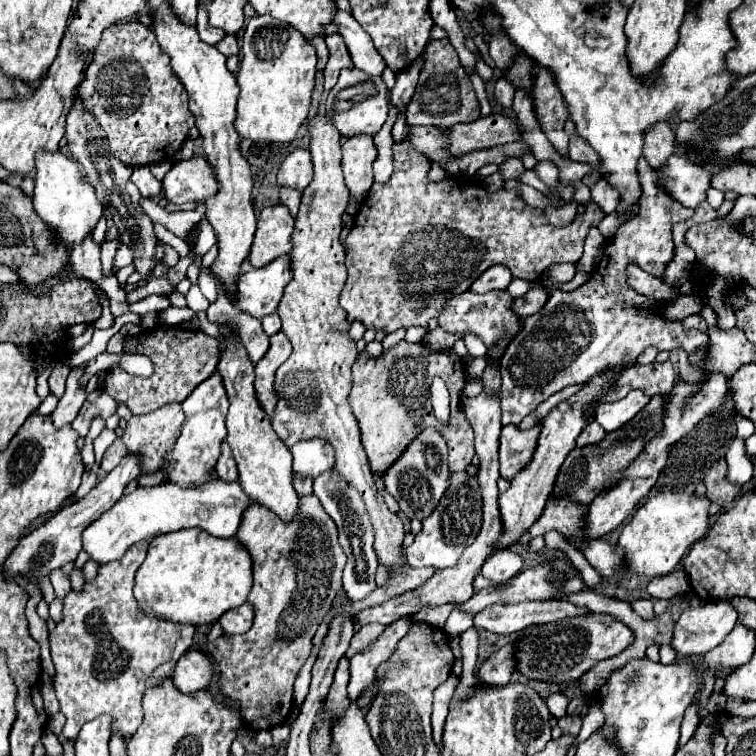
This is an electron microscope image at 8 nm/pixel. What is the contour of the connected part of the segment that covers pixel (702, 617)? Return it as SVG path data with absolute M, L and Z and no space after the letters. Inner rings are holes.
M709 601L685 609L675 623L671 647L679 655L699 657L717 647L737 623L737 611L729 601Z

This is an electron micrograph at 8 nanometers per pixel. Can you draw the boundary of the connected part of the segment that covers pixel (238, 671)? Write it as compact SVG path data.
M315 495L301 497L301 511L291 523L283 523L277 515L273 515L273 511L253 503L253 507L249 507L249 511L243 515L237 541L241 541L253 559L253 587L247 603L253 605L255 619L247 633L223 635L213 643L207 643L207 651L219 667L217 687L221 695L229 703L239 703L243 727L249 731L263 731L285 723L293 709L293 681L311 655L311 639L323 617L331 611L333 595L337 595L341 589L345 553L337 541L337 527L333 519L325 513Z

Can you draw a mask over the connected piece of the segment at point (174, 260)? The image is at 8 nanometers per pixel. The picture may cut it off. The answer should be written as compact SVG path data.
M159 241L159 245L163 247L163 259L161 259L161 263L163 265L167 265L167 267L173 267L173 265L177 265L179 263L179 253L171 247L171 245L167 245L167 243L163 243L163 241Z

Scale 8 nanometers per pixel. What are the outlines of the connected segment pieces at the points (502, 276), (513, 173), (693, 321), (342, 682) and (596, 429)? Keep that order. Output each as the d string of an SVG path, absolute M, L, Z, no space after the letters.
M493 265L493 267L489 267L489 271L485 271L485 275L477 277L471 291L473 293L489 293L493 289L507 289L511 279L513 277L511 277L509 269L505 269L503 265Z
M511 157L511 159L505 159L501 163L501 177L503 179L521 179L521 175L525 171L527 169L523 167L523 161L519 157Z
M689 315L689 317L685 317L685 319L681 321L681 325L683 325L685 329L697 329L697 331L707 333L707 321L705 321L701 315Z
M343 657L339 661L339 665L337 665L335 681L333 681L331 689L329 689L325 707L329 707L331 711L343 711L349 705L349 699L347 699L347 683L349 683L349 661Z
M589 423L583 431L581 431L581 435L577 437L577 447L587 447L587 445L595 445L595 443L599 443L601 439L605 437L605 431L603 431L603 427L599 425L599 423Z

